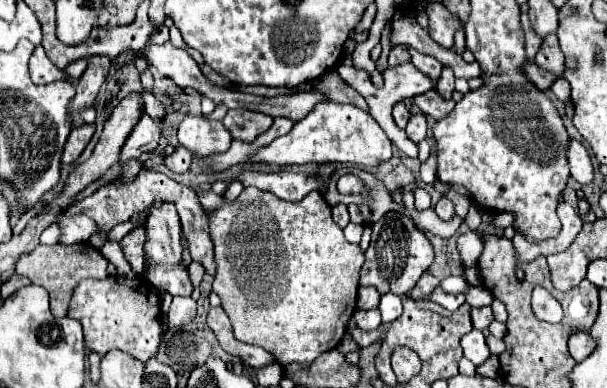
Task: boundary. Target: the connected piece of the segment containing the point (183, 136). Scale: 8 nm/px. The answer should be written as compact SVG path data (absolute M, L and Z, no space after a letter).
M193 114L185 116L185 120L179 124L177 138L181 146L201 156L227 152L233 140L229 136L229 130L223 126L223 122L209 120L205 116L193 116Z

